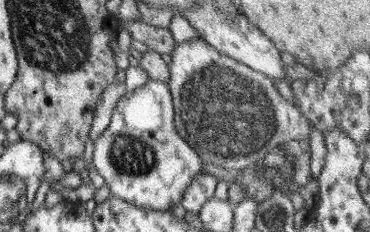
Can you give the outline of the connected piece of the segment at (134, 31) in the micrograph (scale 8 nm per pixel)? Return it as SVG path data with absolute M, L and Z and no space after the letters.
M119 21L119 27L129 30L133 41L145 43L159 54L171 54L175 49L176 42L174 42L169 29L153 27L139 21Z

